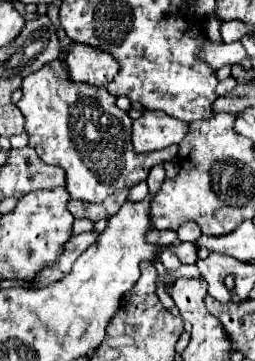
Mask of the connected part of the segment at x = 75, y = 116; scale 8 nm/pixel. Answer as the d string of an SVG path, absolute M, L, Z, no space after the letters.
M50 62L22 82L24 96L18 102L30 134L30 146L46 164L56 164L66 172L66 190L74 200L102 202L116 190L130 188L148 178L150 168L174 160L178 146L164 152L136 154L130 144L132 118L116 106L116 98L106 88L74 84L68 78L66 62Z

